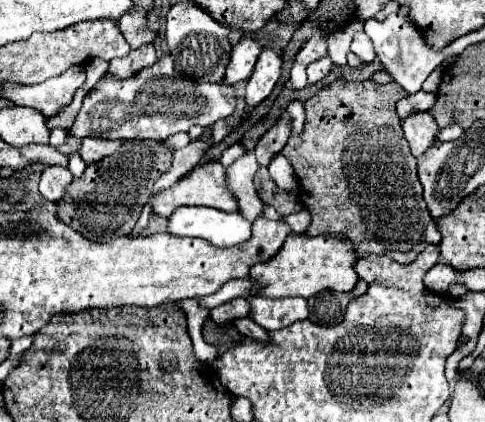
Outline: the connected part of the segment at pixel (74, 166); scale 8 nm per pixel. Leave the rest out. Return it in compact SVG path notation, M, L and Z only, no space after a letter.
M71 153L71 161L69 161L69 167L67 167L75 177L79 177L79 175L83 175L85 173L85 169L87 169L87 165L85 165L85 161L79 157L79 153Z

